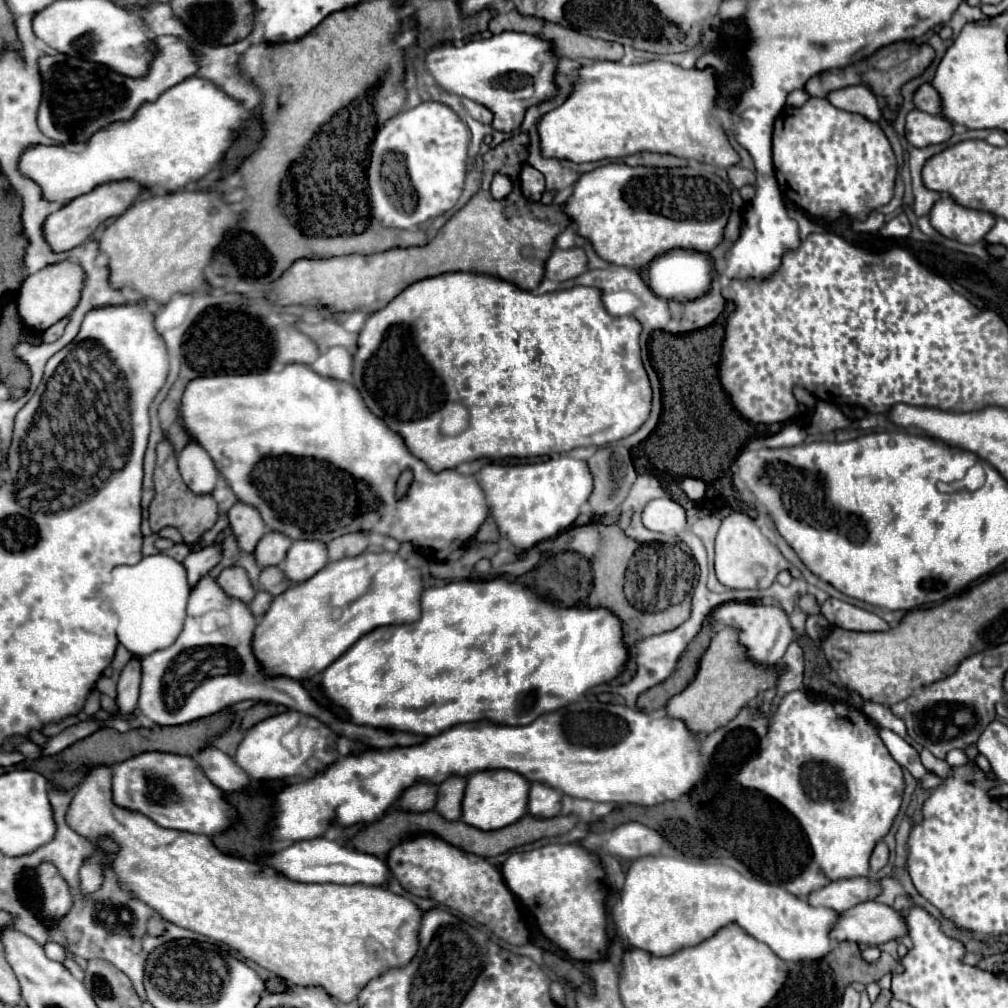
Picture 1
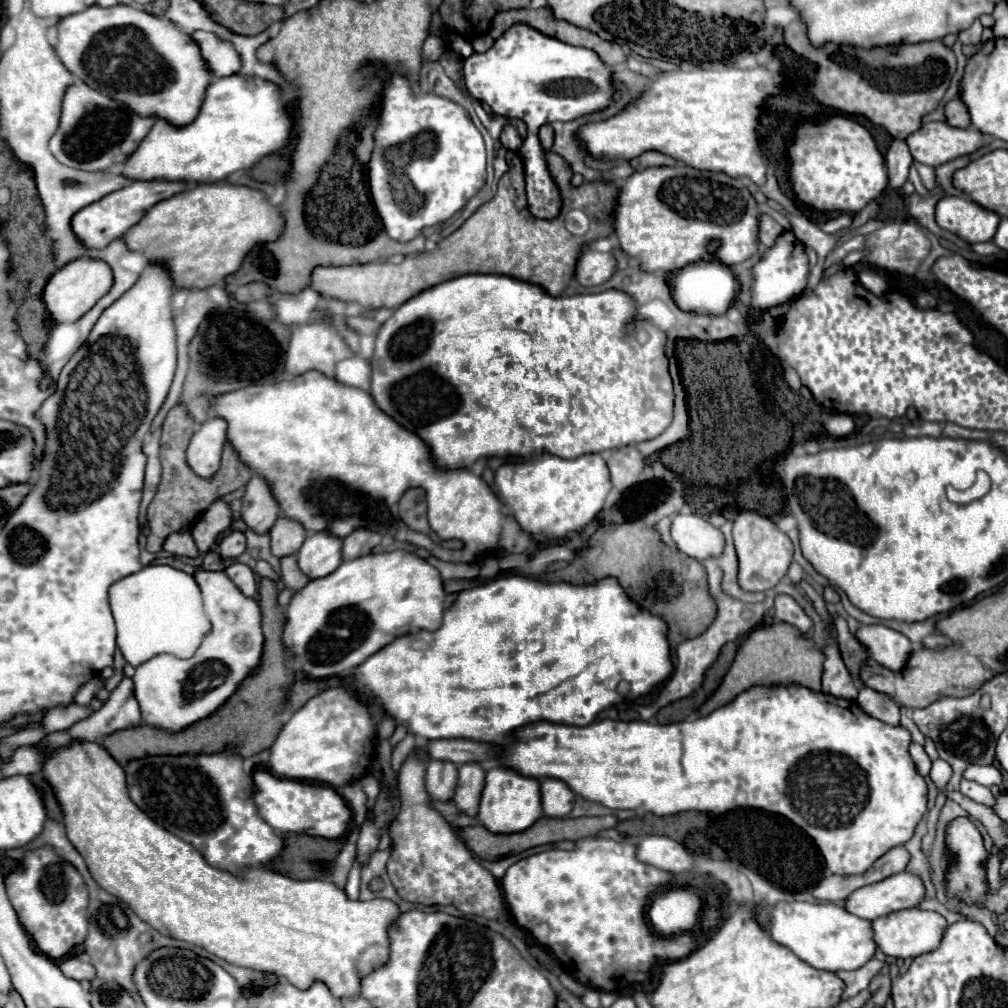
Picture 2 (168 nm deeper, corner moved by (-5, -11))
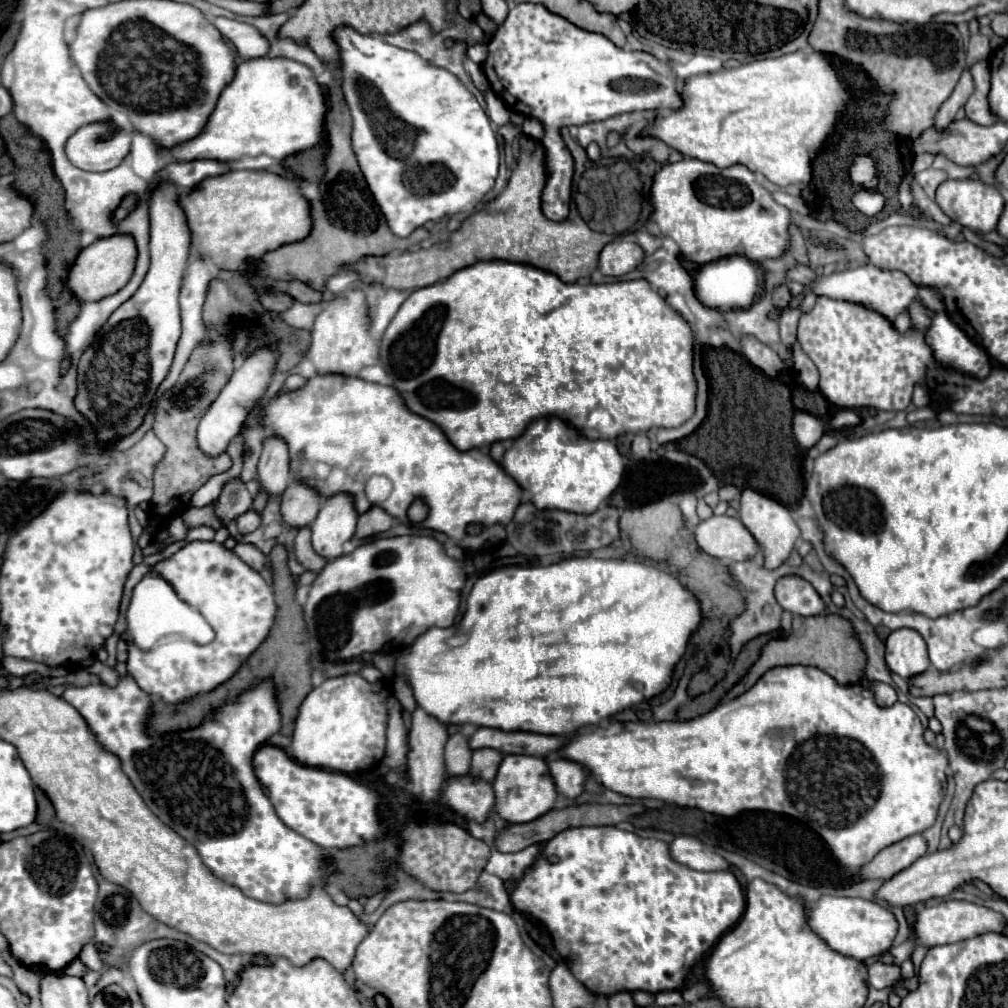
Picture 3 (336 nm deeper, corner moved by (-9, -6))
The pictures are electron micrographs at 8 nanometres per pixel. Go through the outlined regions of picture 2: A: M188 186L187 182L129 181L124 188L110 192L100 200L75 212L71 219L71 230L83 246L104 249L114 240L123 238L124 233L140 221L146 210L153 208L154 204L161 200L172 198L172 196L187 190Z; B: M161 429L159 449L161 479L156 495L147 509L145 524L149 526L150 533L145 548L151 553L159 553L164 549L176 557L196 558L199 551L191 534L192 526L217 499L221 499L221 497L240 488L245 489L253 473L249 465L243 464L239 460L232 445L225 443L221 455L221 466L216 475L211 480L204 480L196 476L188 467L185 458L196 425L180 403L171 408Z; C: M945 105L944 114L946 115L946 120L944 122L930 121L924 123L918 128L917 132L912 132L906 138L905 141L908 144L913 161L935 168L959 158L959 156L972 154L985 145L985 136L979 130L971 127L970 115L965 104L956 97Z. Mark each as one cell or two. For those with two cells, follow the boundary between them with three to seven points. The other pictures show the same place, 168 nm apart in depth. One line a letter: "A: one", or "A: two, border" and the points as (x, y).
A: one
B: two, border (190, 531), (187, 529), (174, 531), (163, 542), (163, 548)
C: two, border (944, 121), (952, 126), (971, 127)

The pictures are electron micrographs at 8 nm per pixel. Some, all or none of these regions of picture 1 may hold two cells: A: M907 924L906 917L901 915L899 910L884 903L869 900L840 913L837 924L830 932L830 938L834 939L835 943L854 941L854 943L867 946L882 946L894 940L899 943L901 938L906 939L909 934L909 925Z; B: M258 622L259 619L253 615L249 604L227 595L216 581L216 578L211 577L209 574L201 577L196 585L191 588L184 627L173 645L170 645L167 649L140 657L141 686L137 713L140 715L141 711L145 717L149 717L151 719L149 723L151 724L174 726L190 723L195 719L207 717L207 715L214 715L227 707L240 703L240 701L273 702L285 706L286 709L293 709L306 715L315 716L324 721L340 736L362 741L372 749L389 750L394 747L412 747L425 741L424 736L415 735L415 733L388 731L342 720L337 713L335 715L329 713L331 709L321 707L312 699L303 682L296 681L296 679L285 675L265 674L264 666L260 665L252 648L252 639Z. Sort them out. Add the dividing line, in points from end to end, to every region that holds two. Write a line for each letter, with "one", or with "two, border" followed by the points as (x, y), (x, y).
A: one
B: one

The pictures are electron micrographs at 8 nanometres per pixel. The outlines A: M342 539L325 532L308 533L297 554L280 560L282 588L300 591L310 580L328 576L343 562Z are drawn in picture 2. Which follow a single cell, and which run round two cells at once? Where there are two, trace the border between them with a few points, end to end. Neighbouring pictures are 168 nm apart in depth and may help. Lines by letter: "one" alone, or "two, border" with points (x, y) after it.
A: two, border (295, 555), (297, 566), (310, 579)

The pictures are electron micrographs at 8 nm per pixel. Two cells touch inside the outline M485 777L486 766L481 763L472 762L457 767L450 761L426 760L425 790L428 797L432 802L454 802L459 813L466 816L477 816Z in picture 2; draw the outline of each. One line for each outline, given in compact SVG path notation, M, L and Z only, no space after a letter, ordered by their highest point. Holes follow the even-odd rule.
M426 760L425 790L432 802L452 801L457 778L456 764L450 761Z
M472 762L458 767L457 787L451 802L454 802L459 813L477 816L485 777L484 764Z

